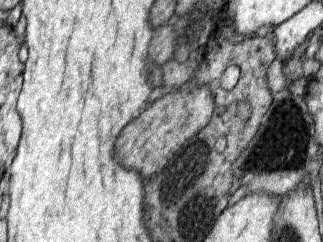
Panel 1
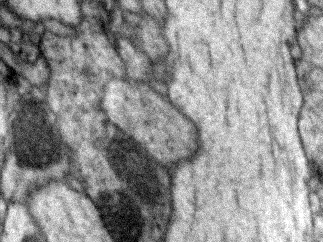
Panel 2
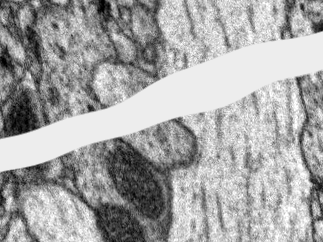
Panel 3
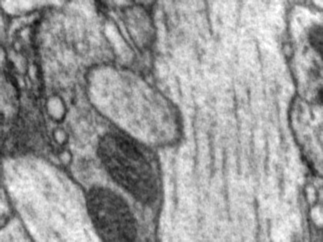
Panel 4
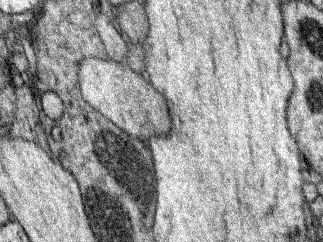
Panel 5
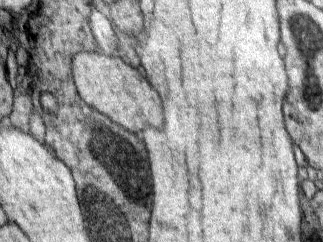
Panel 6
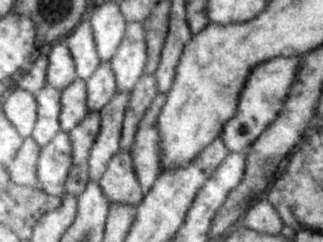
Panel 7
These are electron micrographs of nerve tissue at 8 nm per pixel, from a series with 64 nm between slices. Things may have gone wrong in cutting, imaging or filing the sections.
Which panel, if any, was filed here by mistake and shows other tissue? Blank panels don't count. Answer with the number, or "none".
7

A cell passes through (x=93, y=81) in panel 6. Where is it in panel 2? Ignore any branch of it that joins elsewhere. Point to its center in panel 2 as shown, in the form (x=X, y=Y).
(x=154, y=123)

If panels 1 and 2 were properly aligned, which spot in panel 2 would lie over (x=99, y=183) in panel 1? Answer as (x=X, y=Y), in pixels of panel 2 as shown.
(x=223, y=183)

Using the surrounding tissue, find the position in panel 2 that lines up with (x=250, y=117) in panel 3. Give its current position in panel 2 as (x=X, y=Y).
(x=242, y=95)

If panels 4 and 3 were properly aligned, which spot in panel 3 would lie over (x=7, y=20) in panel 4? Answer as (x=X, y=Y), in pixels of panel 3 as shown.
(x=1, y=4)

